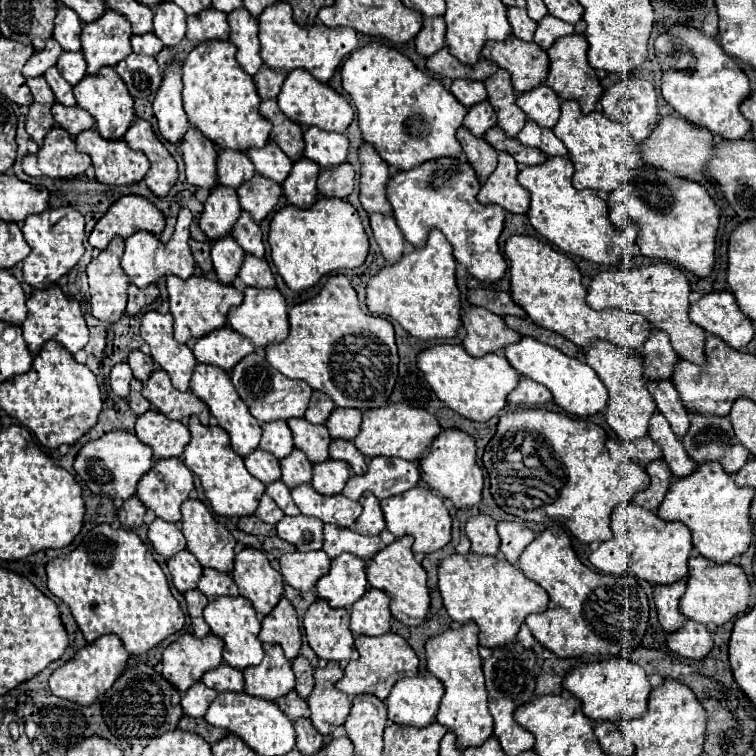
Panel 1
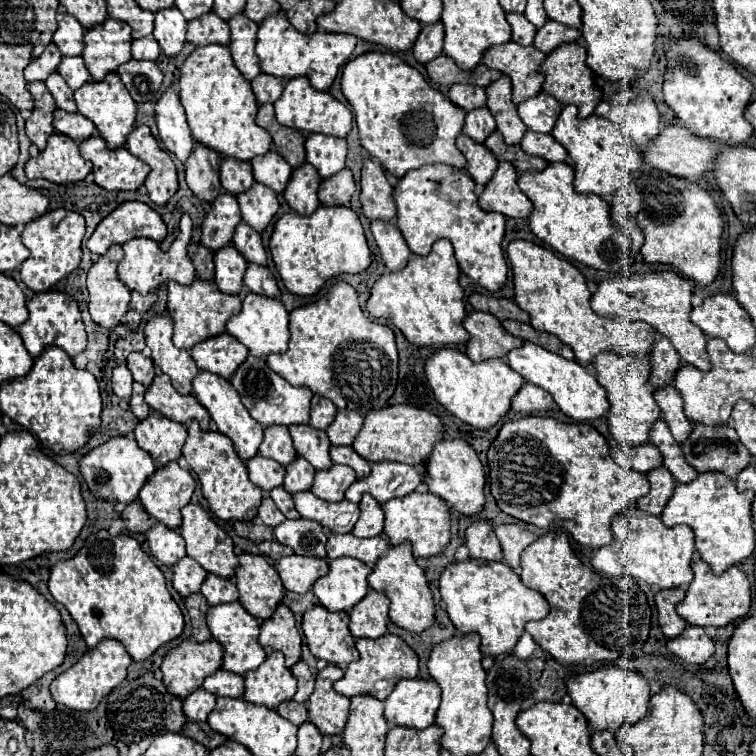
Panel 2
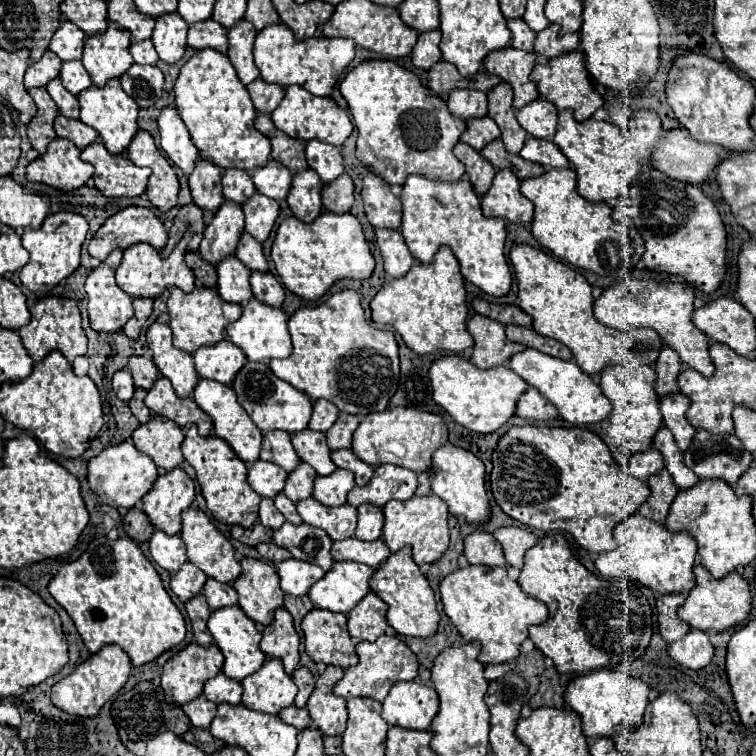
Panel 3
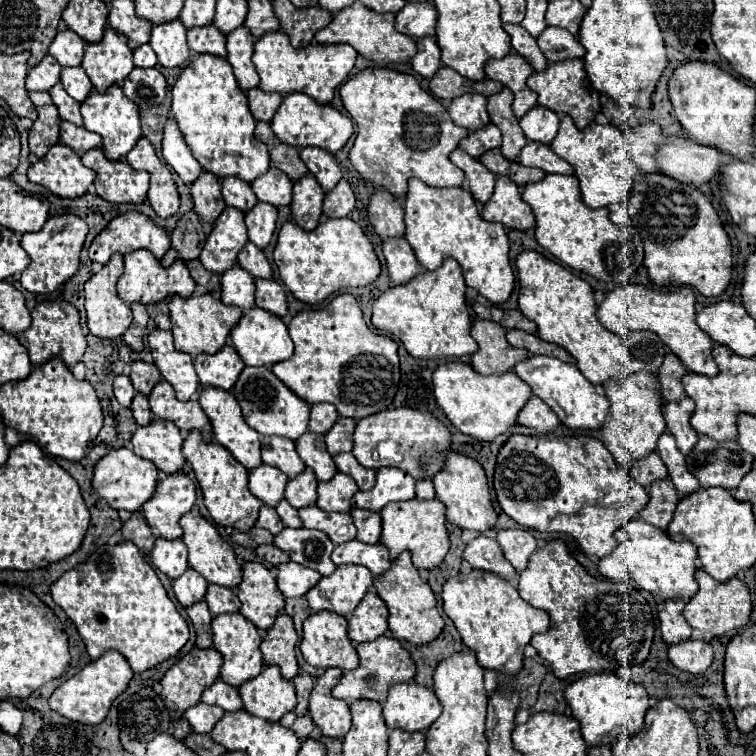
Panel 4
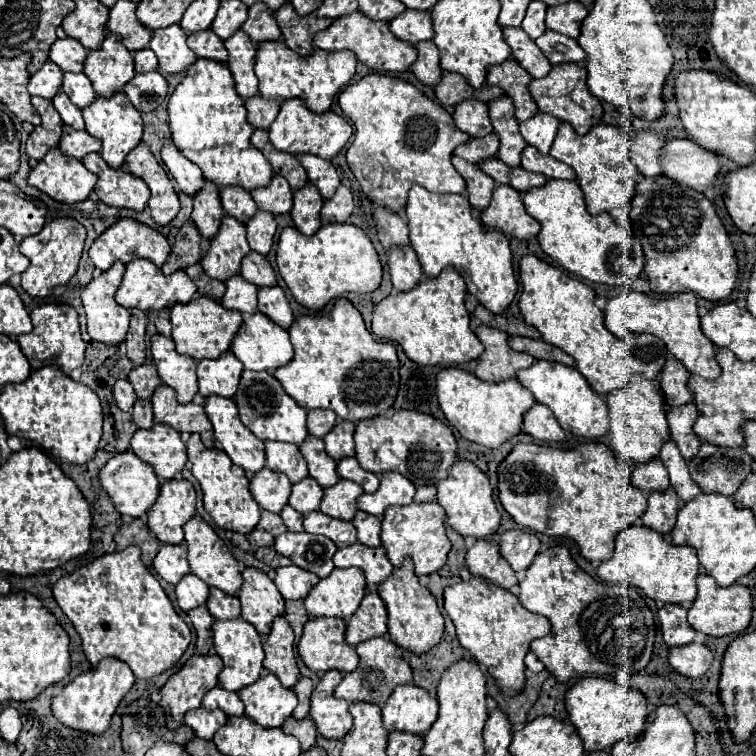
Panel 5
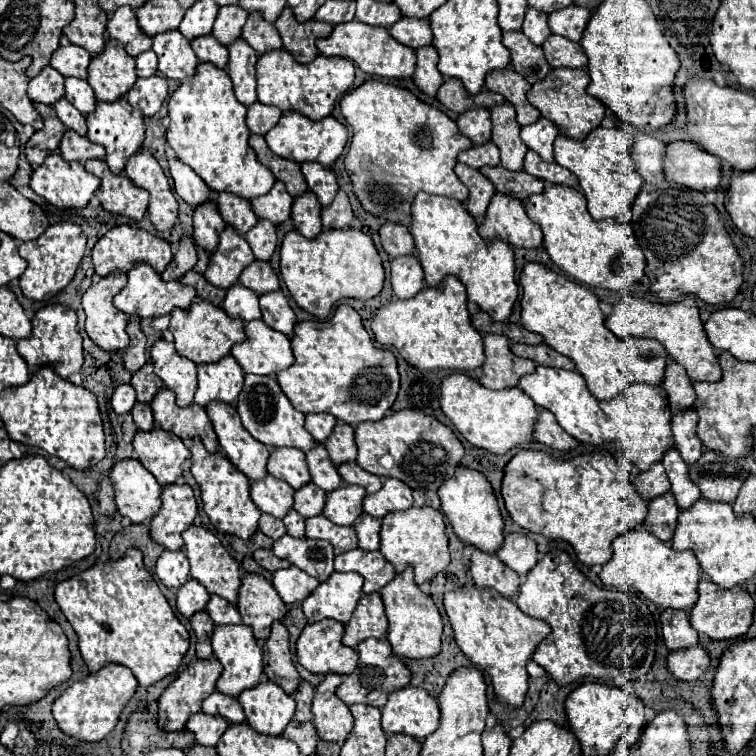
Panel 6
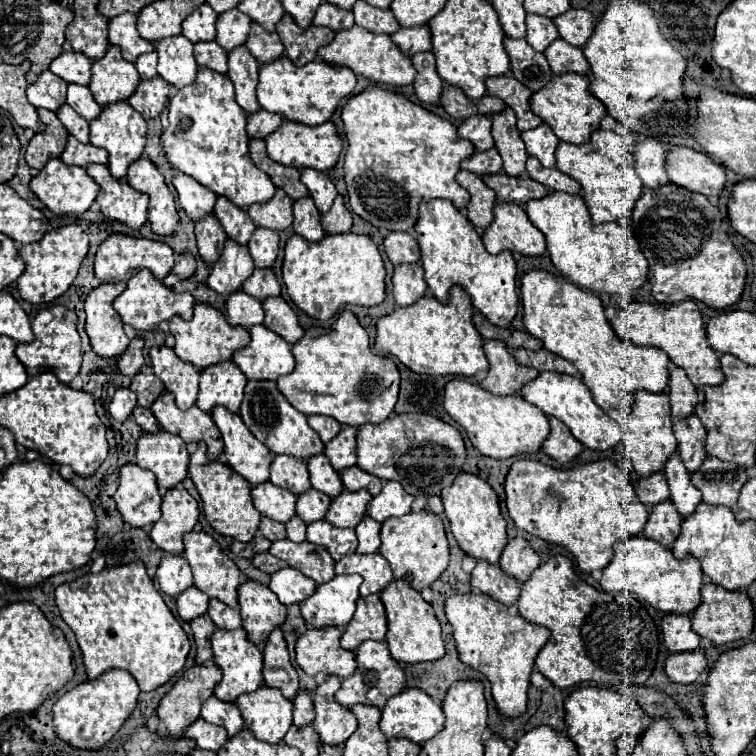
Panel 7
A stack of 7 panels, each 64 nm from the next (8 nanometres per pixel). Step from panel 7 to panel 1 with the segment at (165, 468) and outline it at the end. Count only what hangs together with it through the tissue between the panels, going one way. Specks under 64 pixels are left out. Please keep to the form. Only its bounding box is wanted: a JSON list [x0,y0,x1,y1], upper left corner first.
[136,410,190,460]

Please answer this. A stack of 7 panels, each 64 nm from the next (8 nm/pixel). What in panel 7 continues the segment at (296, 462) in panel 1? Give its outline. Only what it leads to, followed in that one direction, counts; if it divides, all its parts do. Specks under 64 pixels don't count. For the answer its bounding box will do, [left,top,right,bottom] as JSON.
[296,488,330,524]

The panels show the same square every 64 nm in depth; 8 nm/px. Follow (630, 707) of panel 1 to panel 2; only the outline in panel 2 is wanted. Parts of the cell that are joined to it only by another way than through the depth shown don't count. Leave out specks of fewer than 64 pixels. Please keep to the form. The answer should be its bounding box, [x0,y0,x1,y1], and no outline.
[566,666,650,732]

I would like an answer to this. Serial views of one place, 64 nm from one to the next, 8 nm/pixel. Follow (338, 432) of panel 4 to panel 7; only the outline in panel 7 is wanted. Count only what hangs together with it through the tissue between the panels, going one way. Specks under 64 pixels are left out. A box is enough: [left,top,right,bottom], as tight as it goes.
[324,428,358,472]

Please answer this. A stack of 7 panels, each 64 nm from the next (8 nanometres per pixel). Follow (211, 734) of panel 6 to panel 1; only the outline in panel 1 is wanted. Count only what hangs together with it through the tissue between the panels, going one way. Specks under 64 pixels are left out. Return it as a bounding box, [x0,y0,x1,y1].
[182,682,218,718]

